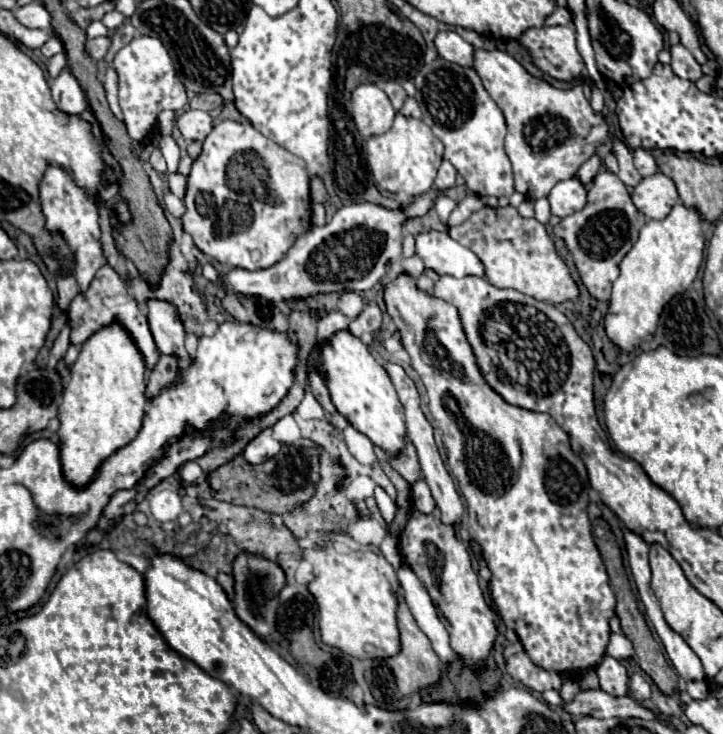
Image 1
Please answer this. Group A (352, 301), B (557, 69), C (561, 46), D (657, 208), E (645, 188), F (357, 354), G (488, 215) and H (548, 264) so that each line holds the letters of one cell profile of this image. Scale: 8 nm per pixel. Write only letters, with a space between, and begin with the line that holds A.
A
B C
D E
F
G H

